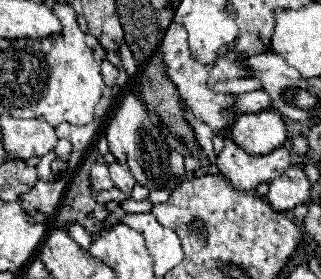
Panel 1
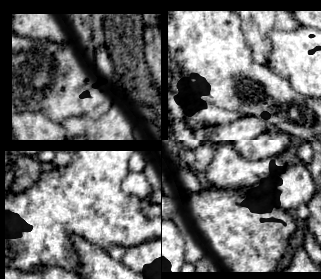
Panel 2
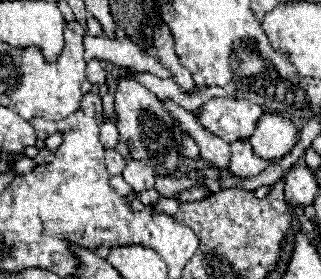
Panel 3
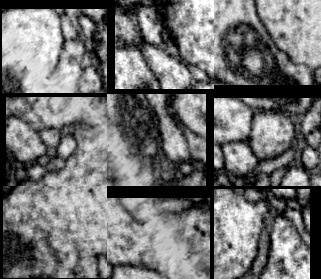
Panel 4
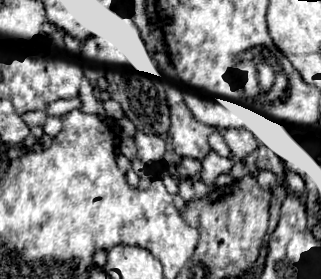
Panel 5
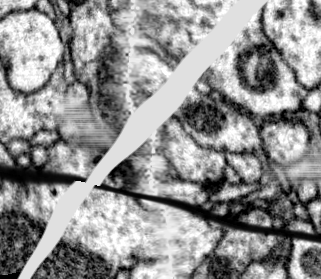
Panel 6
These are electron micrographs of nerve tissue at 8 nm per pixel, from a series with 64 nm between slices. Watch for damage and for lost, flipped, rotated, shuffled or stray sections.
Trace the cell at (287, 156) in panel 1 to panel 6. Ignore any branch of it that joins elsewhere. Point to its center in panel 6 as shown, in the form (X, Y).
(251, 169)

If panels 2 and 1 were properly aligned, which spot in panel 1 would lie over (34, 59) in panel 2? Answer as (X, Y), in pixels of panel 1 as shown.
(19, 64)

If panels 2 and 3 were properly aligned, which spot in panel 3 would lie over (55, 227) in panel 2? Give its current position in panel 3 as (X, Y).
(37, 225)

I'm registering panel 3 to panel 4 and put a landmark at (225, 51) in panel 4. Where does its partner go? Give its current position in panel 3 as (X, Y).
(230, 64)

